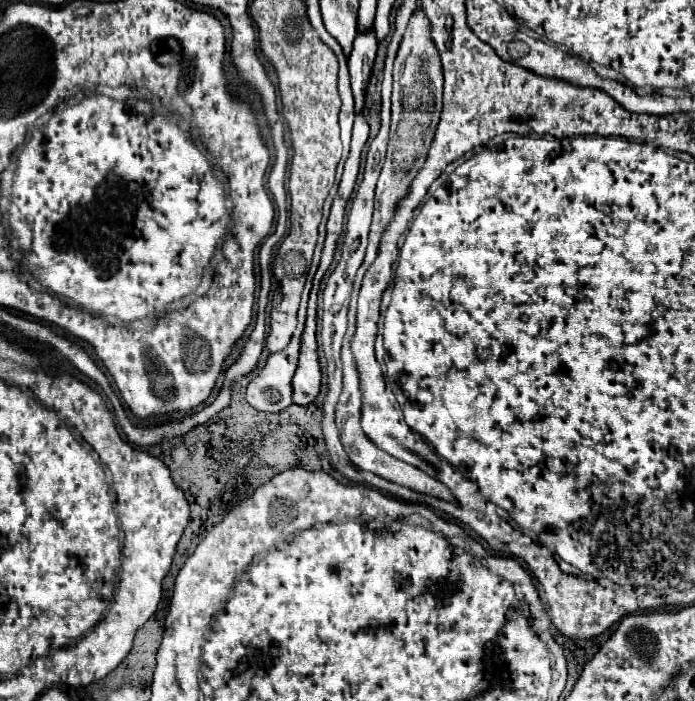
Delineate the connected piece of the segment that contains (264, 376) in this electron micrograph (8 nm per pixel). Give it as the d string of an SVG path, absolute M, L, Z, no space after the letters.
M301 304L299 310L299 326L291 338L291 344L267 358L265 368L257 378L253 378L247 386L247 402L261 412L281 412L293 404L293 386L291 378L297 368L299 348L301 348L301 334L305 328L305 308Z

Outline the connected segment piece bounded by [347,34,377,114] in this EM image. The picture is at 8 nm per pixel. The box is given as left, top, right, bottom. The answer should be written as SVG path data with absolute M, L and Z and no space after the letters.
M357 34L353 44L353 54L349 56L349 76L351 76L351 90L355 98L355 114L363 112L365 104L365 88L371 78L371 68L377 54L377 40L373 34Z

